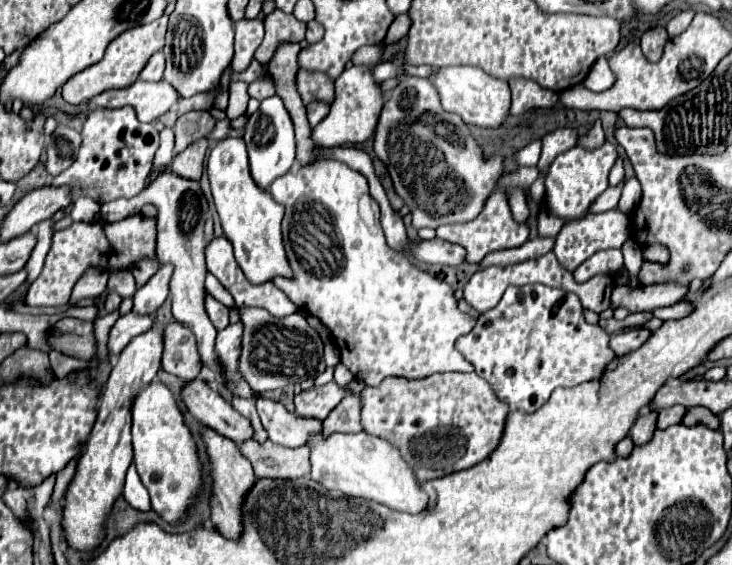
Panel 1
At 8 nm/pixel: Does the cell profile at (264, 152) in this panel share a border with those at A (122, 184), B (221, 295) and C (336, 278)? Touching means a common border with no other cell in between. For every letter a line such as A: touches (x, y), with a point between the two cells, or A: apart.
A: apart
B: apart
C: touches (278, 177)

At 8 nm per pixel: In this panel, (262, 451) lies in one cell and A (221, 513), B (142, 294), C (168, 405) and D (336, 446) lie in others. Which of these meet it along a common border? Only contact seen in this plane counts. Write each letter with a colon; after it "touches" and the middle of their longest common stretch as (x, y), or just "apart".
A: touches (247, 459)
B: apart
C: apart
D: touches (308, 459)

